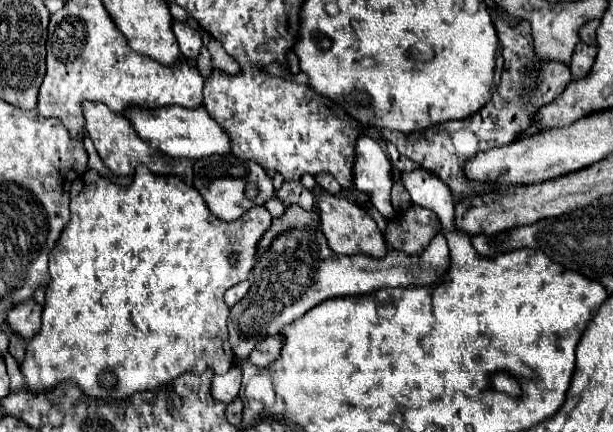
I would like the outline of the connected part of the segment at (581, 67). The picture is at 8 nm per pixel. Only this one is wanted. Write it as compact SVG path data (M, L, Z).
M585 42L577 44L577 48L573 52L573 60L571 60L571 72L573 72L575 80L589 74L591 66L595 62L595 56L597 56L597 46L589 46Z

